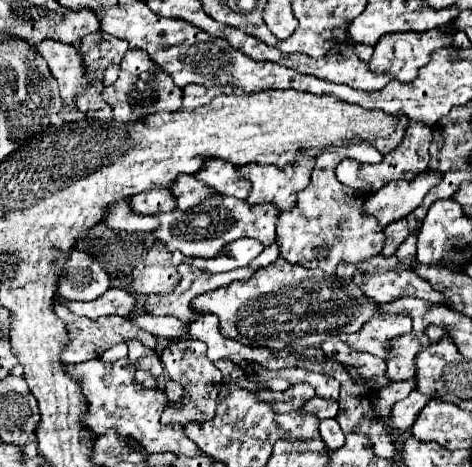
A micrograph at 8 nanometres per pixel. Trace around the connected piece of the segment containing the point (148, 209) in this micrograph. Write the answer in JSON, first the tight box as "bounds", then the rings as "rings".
{"bounds":[130,189,176,215],"rings":[[[150,189],[142,191],[142,195],[134,195],[134,199],[130,199],[130,205],[142,215],[154,215],[176,209],[176,199],[170,189]]]}

